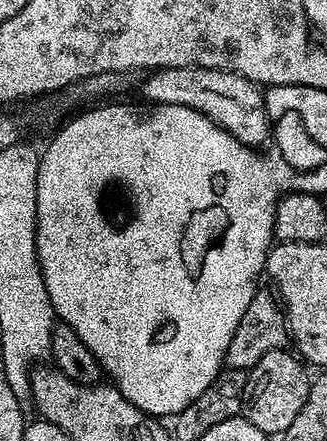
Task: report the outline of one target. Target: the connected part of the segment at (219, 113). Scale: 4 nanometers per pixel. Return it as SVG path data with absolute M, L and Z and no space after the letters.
M160 67L158 69L152 70L151 75L143 83L143 95L142 98L146 100L147 103L160 103L161 105L185 105L189 109L193 109L197 113L201 113L205 117L209 117L215 124L221 129L225 129L233 137L237 137L239 143L243 143L247 147L253 147L256 149L262 148L261 145L267 139L267 103L268 100L265 98L263 100L263 95L256 84L250 83L244 75L238 75L232 71L222 71L221 69L209 69L208 67Z

